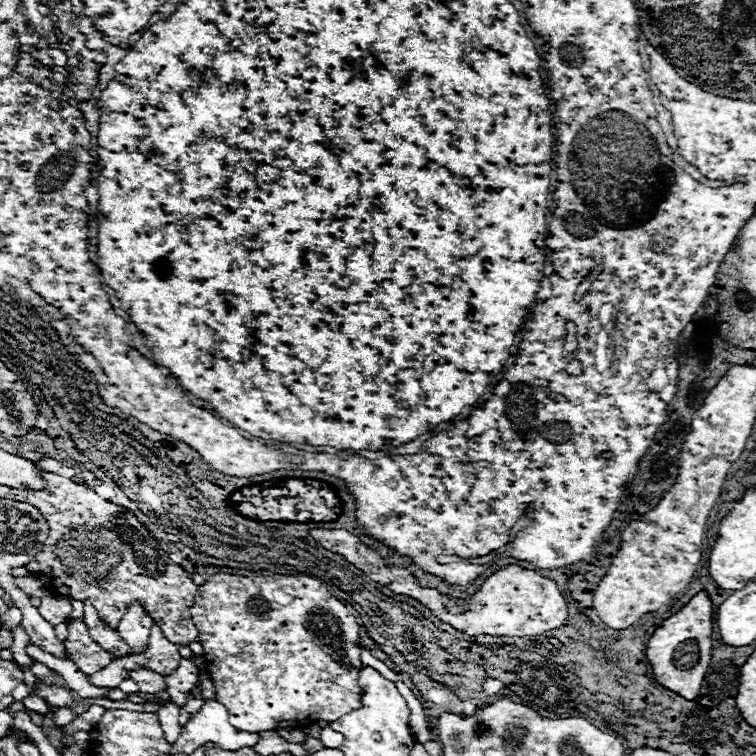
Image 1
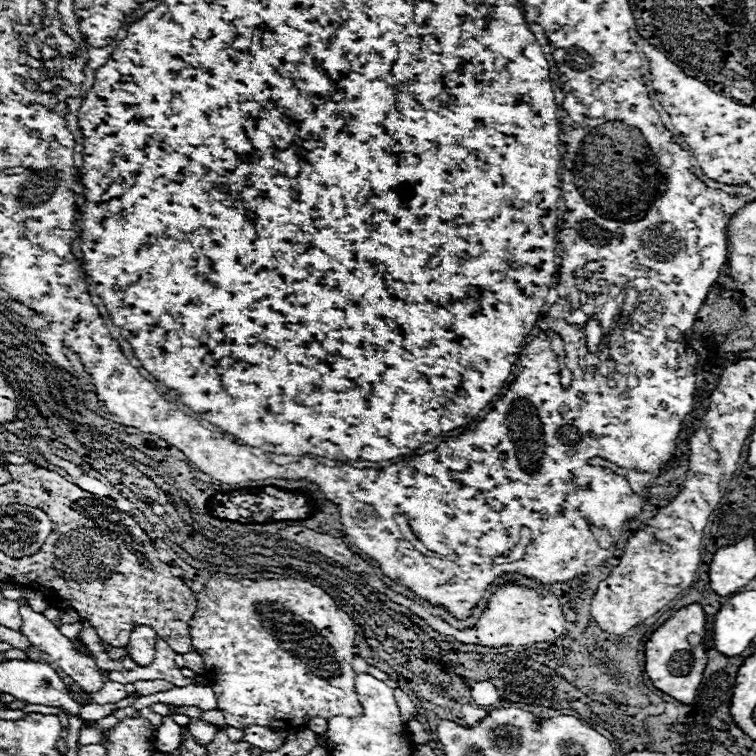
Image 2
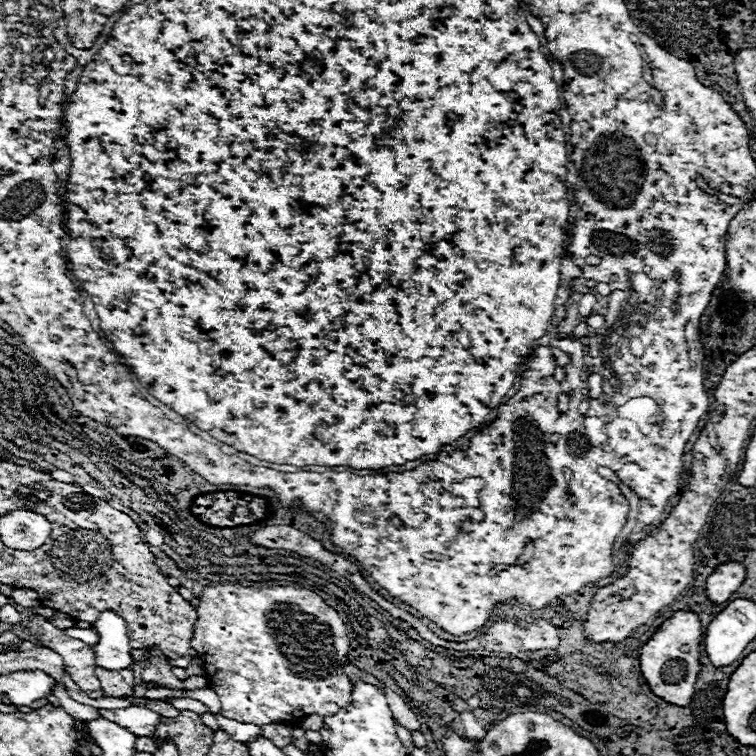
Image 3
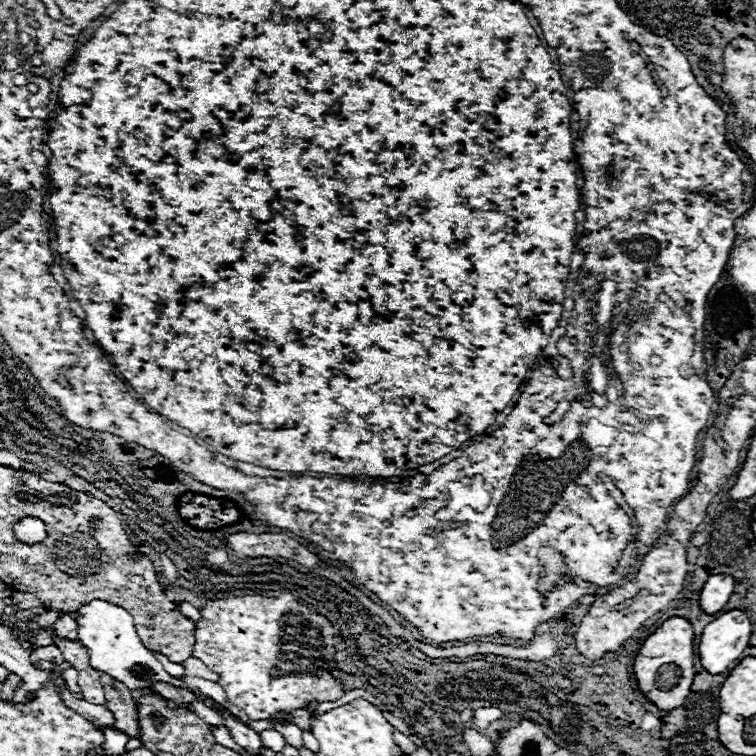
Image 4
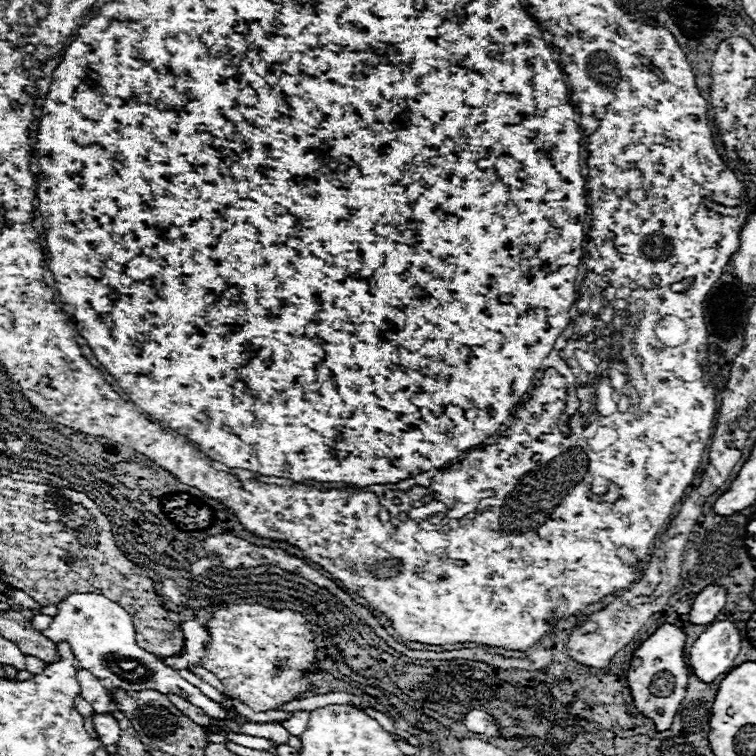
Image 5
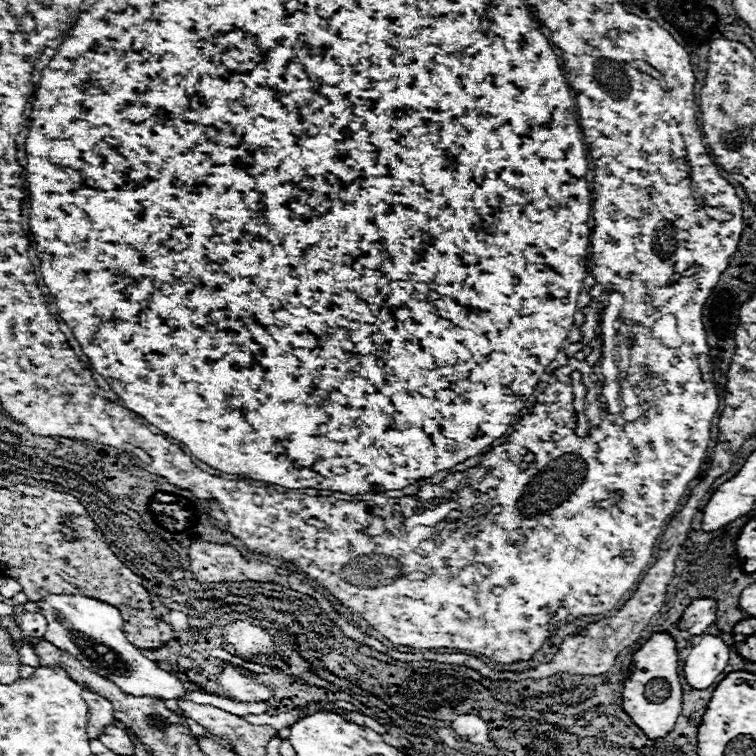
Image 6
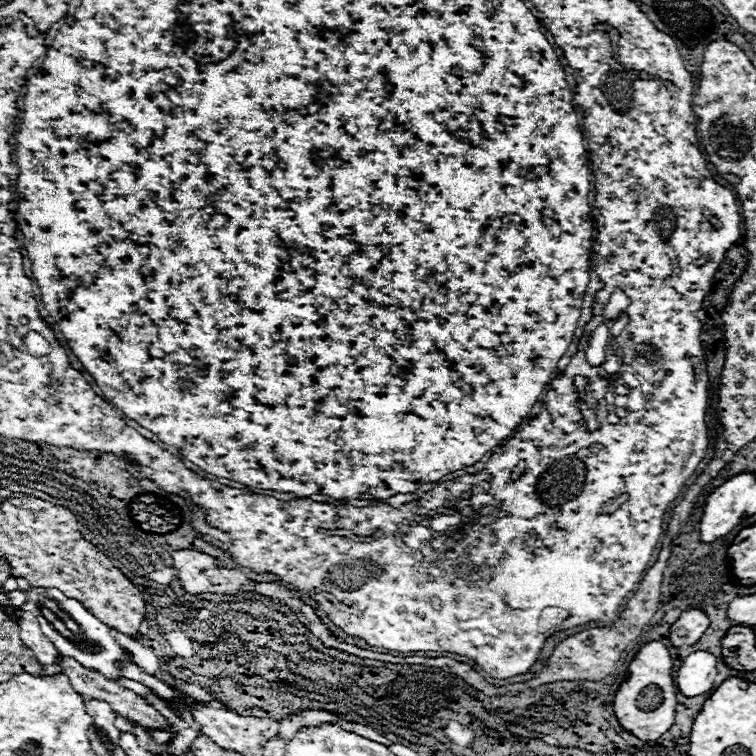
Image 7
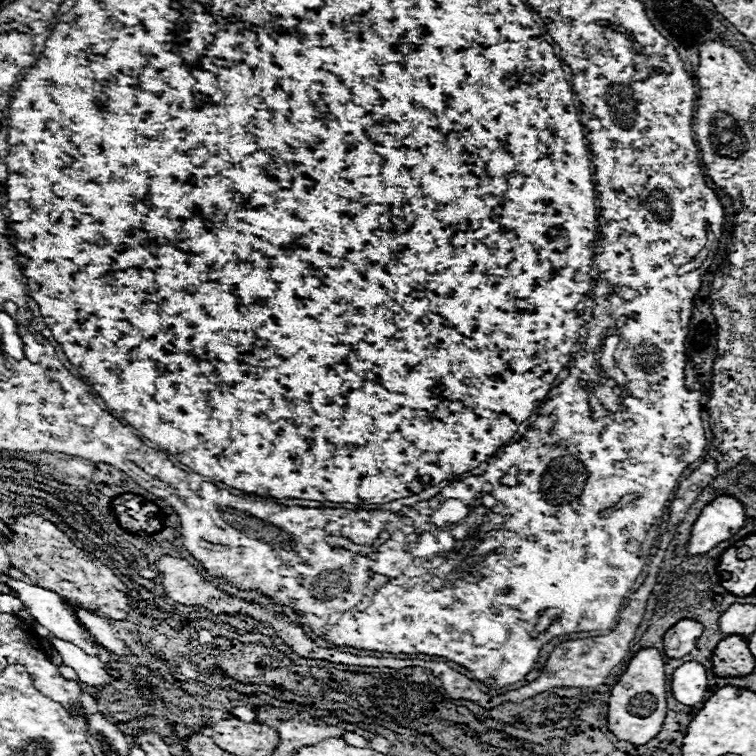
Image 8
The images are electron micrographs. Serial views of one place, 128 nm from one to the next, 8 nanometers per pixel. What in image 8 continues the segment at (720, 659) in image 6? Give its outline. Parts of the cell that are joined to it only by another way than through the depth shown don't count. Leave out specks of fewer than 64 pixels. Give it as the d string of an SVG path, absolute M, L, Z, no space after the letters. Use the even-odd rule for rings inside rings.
M686 662L672 672L670 694L684 706L694 706L708 690L708 670L698 662Z

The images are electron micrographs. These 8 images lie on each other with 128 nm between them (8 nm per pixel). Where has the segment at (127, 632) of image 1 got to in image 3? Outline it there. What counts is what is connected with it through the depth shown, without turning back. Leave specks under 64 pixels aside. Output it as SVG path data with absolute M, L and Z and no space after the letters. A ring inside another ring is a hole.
M150 648L150 652L152 652L152 658L146 658L148 666L142 672L142 680L148 684L150 682L158 684L158 686L168 688L168 690L186 690L182 680L178 680L172 674L170 666L166 664L166 658L162 658L162 652L158 648Z

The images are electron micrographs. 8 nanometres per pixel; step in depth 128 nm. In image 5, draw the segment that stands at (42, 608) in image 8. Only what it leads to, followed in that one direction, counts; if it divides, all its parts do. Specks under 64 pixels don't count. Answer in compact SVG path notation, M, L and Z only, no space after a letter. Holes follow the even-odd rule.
M70 594L56 608L58 614L52 618L50 628L46 628L42 634L54 640L54 644L68 642L80 666L88 668L96 678L110 680L114 688L122 690L134 690L134 692L156 690L160 694L178 694L184 700L190 700L190 704L204 708L206 714L228 720L228 716L216 702L206 698L196 686L186 682L176 670L162 664L154 654L146 652L136 644L132 618L116 602L100 594Z

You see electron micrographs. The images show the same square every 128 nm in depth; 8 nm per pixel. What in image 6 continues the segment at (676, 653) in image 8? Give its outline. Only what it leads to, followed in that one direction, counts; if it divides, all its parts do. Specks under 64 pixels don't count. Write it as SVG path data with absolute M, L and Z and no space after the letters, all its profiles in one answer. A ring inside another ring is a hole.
M710 598L694 600L682 614L678 630L688 632L690 636L700 636L716 620L716 602Z

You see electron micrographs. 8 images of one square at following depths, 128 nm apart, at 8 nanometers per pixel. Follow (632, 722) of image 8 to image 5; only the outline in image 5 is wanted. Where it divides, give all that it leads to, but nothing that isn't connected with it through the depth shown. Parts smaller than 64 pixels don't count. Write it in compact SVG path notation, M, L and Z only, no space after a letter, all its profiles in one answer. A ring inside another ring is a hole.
M664 624L660 626L644 644L634 652L634 662L628 670L628 688L632 694L632 700L636 708L654 722L656 730L664 732L672 726L674 716L680 708L680 702L686 696L686 686L688 686L688 666L684 660L684 644L686 644L686 634L674 626L674 624Z

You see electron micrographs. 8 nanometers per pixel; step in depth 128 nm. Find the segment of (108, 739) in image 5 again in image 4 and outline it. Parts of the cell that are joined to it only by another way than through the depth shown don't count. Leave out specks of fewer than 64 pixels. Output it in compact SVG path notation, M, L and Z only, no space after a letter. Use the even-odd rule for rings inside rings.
M58 680L58 688L60 688L62 698L64 698L64 702L66 702L68 708L74 708L80 716L86 716L86 720L90 720L90 724L94 724L98 730L114 728L114 716L112 716L112 712L106 706L96 706L96 704L90 704L86 700L76 700L68 692L68 688L64 688L62 684L64 682Z

